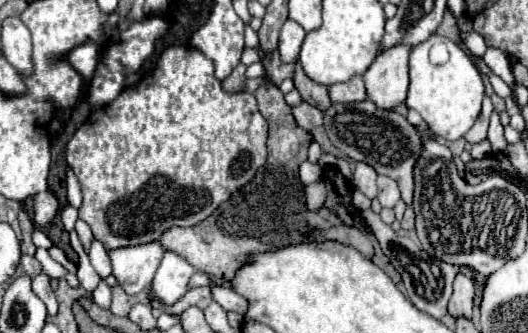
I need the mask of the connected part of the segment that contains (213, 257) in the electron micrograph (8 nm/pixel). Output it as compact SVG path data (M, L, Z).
M262 85L256 91L258 107L262 117L270 125L268 135L268 161L256 173L256 177L246 185L246 189L236 191L222 207L218 207L206 221L194 227L174 227L162 233L158 243L166 251L174 251L186 257L196 271L210 273L216 279L234 277L236 269L244 263L248 253L270 251L282 245L294 245L302 241L324 241L336 239L354 249L364 257L372 257L374 249L366 233L356 227L348 227L332 209L310 211L304 201L304 185L298 177L298 165L306 161L310 133L296 125L290 105L286 105L282 91L276 85Z

